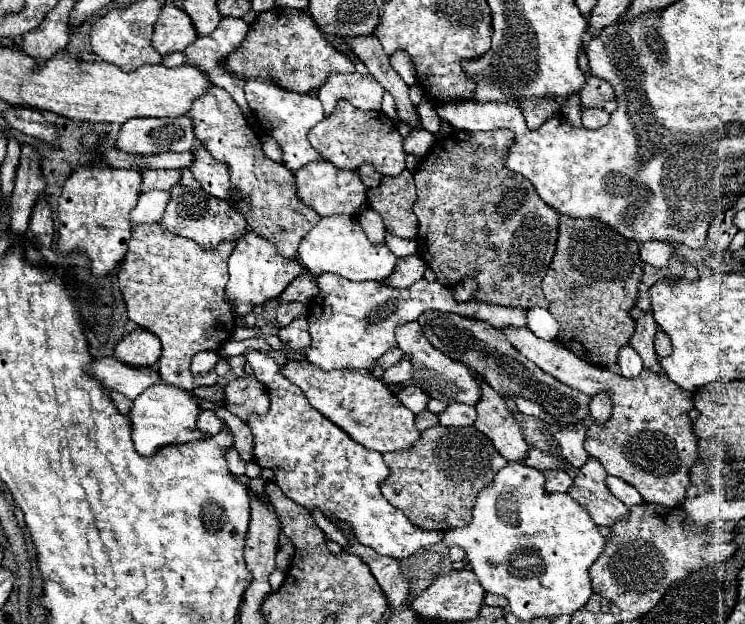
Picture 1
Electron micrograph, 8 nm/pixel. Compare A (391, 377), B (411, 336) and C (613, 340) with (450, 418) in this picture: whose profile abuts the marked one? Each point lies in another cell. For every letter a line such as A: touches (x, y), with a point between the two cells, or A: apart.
A: apart
B: touches (461, 403)
C: apart

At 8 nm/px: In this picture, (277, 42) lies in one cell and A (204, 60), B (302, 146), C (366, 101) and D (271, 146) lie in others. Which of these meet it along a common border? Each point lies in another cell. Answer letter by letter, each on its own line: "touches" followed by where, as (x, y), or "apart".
A: touches (232, 53)
B: touches (277, 85)
C: touches (331, 72)
D: apart

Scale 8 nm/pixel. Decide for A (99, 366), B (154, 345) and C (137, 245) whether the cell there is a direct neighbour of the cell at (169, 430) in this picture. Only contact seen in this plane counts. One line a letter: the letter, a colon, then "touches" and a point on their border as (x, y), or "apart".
A: touches (147, 388)
B: apart
C: touches (177, 386)

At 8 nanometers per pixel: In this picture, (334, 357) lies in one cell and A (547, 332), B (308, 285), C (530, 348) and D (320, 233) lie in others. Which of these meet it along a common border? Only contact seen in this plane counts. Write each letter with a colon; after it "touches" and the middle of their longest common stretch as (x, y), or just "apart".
A: touches (526, 318)
B: touches (317, 287)
C: touches (514, 327)
D: touches (350, 279)

